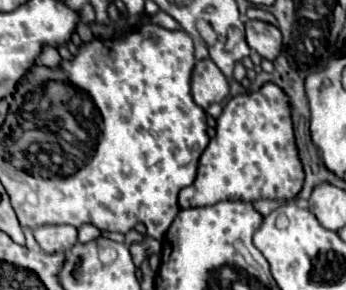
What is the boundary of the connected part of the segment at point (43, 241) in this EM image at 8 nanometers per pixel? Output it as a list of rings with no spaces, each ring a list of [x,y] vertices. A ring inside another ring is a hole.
[[[42,225],[34,229],[34,237],[42,251],[56,253],[76,243],[76,229],[72,225]]]

